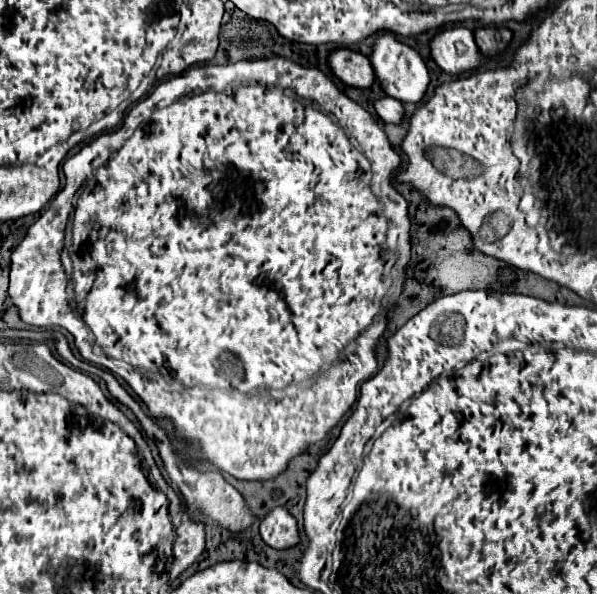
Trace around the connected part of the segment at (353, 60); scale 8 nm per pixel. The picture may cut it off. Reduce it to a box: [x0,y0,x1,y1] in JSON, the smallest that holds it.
[329,49,375,89]

